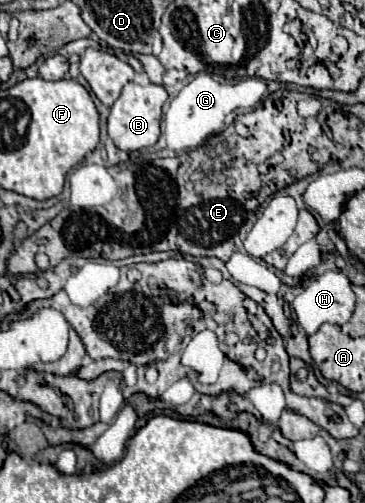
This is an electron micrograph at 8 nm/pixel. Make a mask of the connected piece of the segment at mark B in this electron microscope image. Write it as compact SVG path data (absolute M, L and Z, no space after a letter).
M129 82L125 84L119 100L111 106L111 114L109 114L109 136L115 142L115 146L119 150L131 152L131 150L139 150L139 148L147 148L147 146L155 146L159 140L159 120L161 120L161 106L167 100L167 90L163 86L157 84L135 84Z

